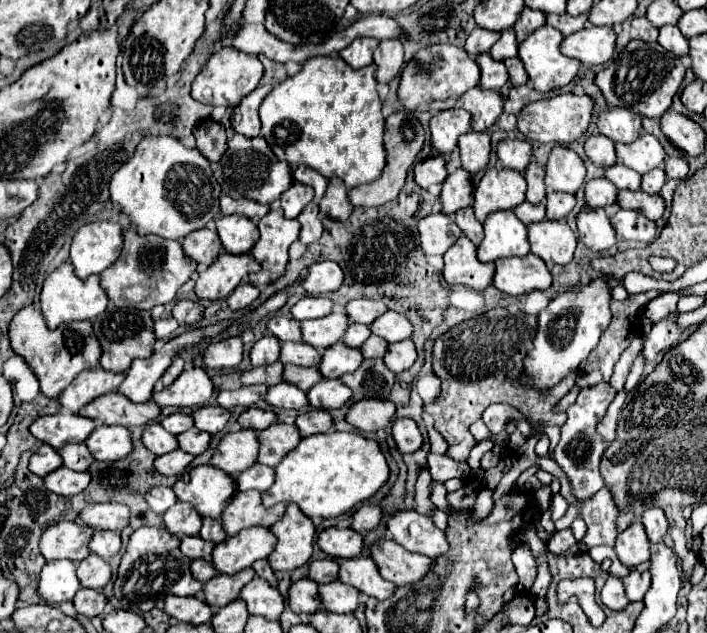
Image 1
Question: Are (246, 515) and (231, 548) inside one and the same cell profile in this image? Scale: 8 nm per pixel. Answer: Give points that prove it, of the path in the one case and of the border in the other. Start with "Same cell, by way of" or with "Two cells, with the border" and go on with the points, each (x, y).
Two cells, with the border (229, 536), (233, 537), (234, 535), (237, 535), (240, 531), (242, 531), (242, 529), (254, 525), (261, 525), (262, 527), (270, 528)

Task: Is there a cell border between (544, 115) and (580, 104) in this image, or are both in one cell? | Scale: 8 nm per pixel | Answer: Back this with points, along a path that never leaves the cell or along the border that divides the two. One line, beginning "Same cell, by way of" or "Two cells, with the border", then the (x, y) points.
Same cell, by way of (563, 114)

